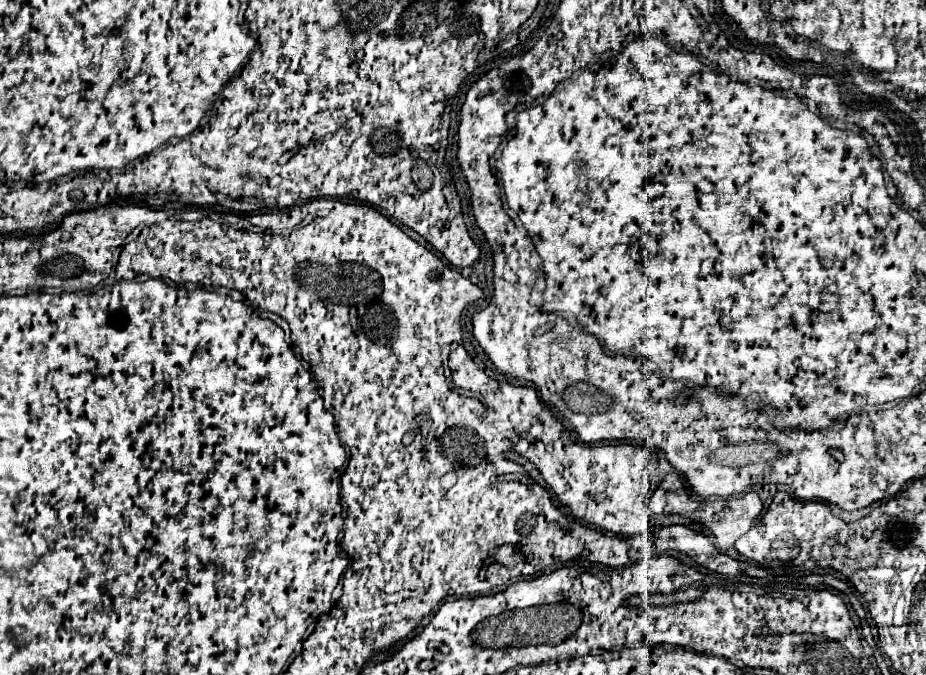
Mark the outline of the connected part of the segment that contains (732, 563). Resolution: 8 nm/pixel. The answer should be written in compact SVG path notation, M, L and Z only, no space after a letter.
M683 525L665 526L655 533L654 549L652 549L654 555L656 552L661 554L667 550L682 551L702 567L730 577L740 575L740 567L744 567L742 561L732 559L730 555L722 553L716 545L712 545L708 535L692 531Z

